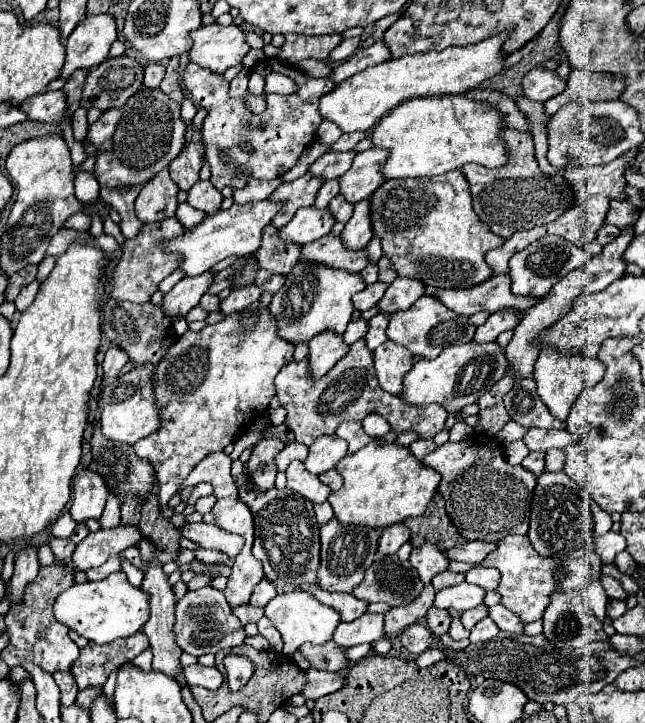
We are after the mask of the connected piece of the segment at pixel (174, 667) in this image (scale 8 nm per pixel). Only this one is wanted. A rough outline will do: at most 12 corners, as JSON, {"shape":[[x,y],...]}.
{"shape":[[151,564],[141,584],[149,594],[143,632],[153,670],[177,676],[183,650],[175,642],[175,596]]}

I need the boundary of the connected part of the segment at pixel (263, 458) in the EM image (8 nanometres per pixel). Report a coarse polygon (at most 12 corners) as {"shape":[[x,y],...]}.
{"shape":[[261,440],[245,462],[247,478],[259,490],[275,486],[275,454],[281,440]]}

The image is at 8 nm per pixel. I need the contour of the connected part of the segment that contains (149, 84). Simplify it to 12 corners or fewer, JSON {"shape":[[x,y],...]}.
{"shape":[[149,64],[145,68],[143,86],[159,88],[165,68],[161,64]]}

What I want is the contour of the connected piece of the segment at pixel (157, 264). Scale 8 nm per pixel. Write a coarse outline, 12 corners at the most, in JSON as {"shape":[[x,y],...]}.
{"shape":[[173,216],[145,224],[109,276],[111,298],[149,302],[179,254],[157,242],[183,232]]}

